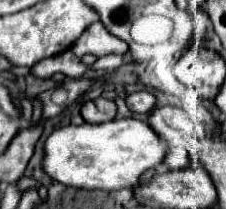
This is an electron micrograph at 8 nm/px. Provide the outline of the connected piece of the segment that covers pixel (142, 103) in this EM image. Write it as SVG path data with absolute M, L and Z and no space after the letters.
M140 90L140 92L130 94L126 98L126 102L132 112L150 112L156 106L156 96L148 90Z

